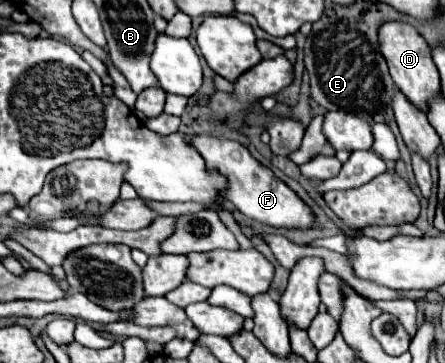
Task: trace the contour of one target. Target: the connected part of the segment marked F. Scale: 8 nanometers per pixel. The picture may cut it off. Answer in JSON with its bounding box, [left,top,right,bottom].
[191,137,317,229]

